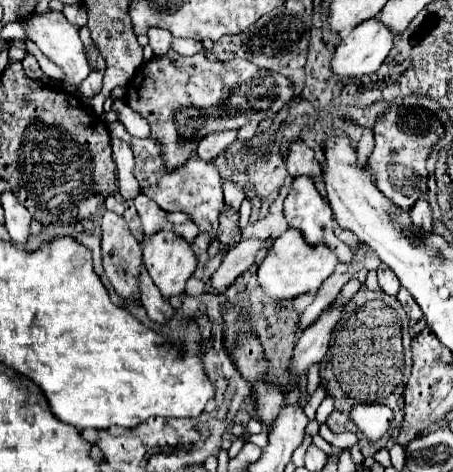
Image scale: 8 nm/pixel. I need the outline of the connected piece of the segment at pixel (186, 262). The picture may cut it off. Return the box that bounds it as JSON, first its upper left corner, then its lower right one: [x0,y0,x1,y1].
[143,229,197,301]

